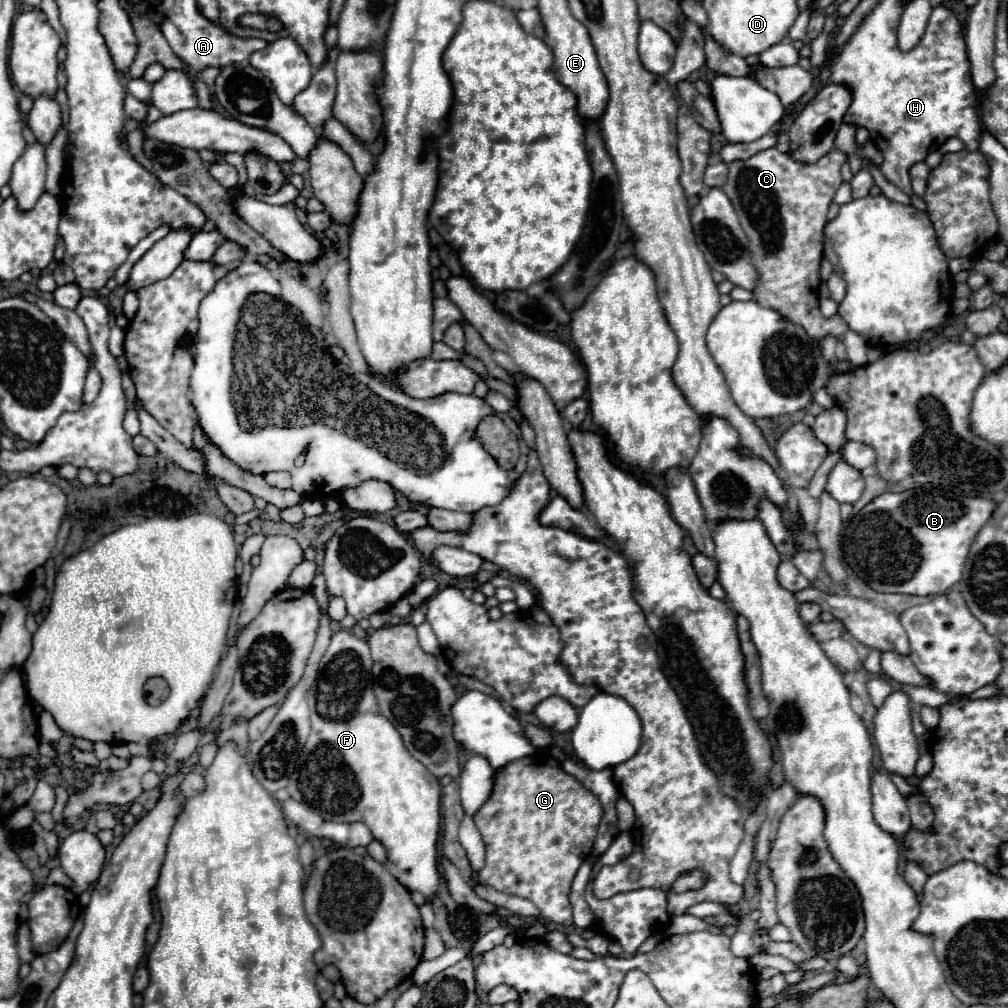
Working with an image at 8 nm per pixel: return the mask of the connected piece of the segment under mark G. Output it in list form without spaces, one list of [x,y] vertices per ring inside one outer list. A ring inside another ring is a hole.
[[[535,753],[535,755],[529,755],[529,757],[523,757],[523,759],[517,759],[513,763],[507,763],[503,769],[499,769],[495,773],[495,787],[493,787],[493,795],[489,797],[489,801],[481,807],[481,811],[477,811],[477,819],[473,815],[473,821],[477,821],[477,829],[483,837],[483,843],[485,843],[485,851],[487,851],[487,859],[485,859],[485,867],[477,873],[477,881],[479,883],[485,883],[485,885],[491,885],[495,887],[497,891],[503,891],[507,895],[517,895],[517,897],[523,897],[523,899],[529,899],[537,905],[537,909],[541,911],[539,913],[539,919],[545,921],[545,923],[555,923],[555,925],[563,925],[563,927],[569,927],[573,925],[573,913],[571,913],[571,901],[569,901],[569,891],[571,891],[571,883],[573,883],[573,877],[579,869],[579,865],[591,855],[593,851],[593,841],[595,841],[595,835],[597,835],[597,825],[601,821],[601,815],[603,815],[603,809],[601,809],[601,803],[597,801],[597,797],[593,793],[589,793],[577,779],[573,779],[571,775],[567,775],[561,767],[561,763],[547,755],[547,753]]]

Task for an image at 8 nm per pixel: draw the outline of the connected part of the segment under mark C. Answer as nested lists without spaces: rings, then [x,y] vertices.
[[[839,149],[829,151],[813,165],[803,165],[793,161],[787,153],[757,153],[745,161],[729,163],[729,175],[723,185],[723,191],[729,195],[737,217],[743,225],[743,231],[749,237],[749,251],[753,253],[753,265],[761,275],[761,283],[755,289],[755,301],[763,307],[779,311],[789,321],[801,325],[809,337],[823,339],[825,335],[843,335],[847,323],[843,319],[825,319],[819,311],[819,263],[823,257],[823,227],[827,223],[827,209],[833,201],[837,187],[841,185],[841,165],[845,163],[845,153]]]

